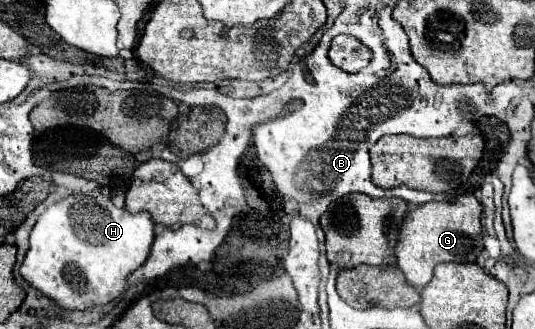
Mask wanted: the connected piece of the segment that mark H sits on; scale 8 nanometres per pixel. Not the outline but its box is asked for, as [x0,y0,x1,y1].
[20,194,154,310]

